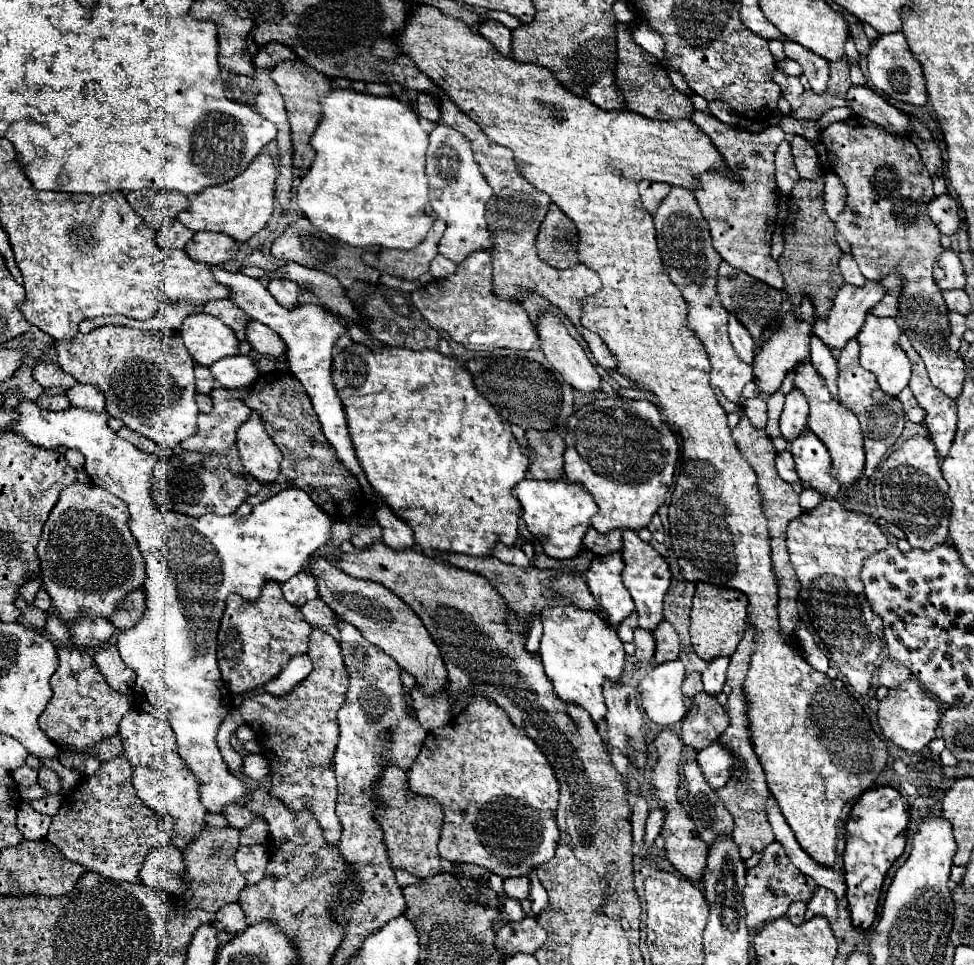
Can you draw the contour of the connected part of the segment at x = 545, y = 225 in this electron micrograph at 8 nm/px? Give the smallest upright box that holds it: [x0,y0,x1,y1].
[536,203,580,269]

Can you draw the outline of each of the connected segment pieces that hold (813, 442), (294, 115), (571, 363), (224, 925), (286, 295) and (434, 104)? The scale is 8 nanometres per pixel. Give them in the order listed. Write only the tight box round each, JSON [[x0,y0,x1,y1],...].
[[790,429,840,497],[270,61,336,169],[536,311,600,393],[212,903,248,935],[268,279,298,309],[418,93,440,123]]

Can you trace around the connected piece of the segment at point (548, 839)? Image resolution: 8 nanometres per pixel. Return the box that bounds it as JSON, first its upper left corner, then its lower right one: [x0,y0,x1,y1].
[406,697,558,879]

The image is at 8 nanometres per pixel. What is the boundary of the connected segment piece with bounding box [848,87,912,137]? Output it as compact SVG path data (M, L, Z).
M850 87L850 91L848 91L848 103L850 103L850 109L856 115L878 123L888 133L892 133L892 135L904 135L904 137L912 135L910 117L904 115L902 111L898 111L896 107L888 105L888 101L884 101L872 89Z

